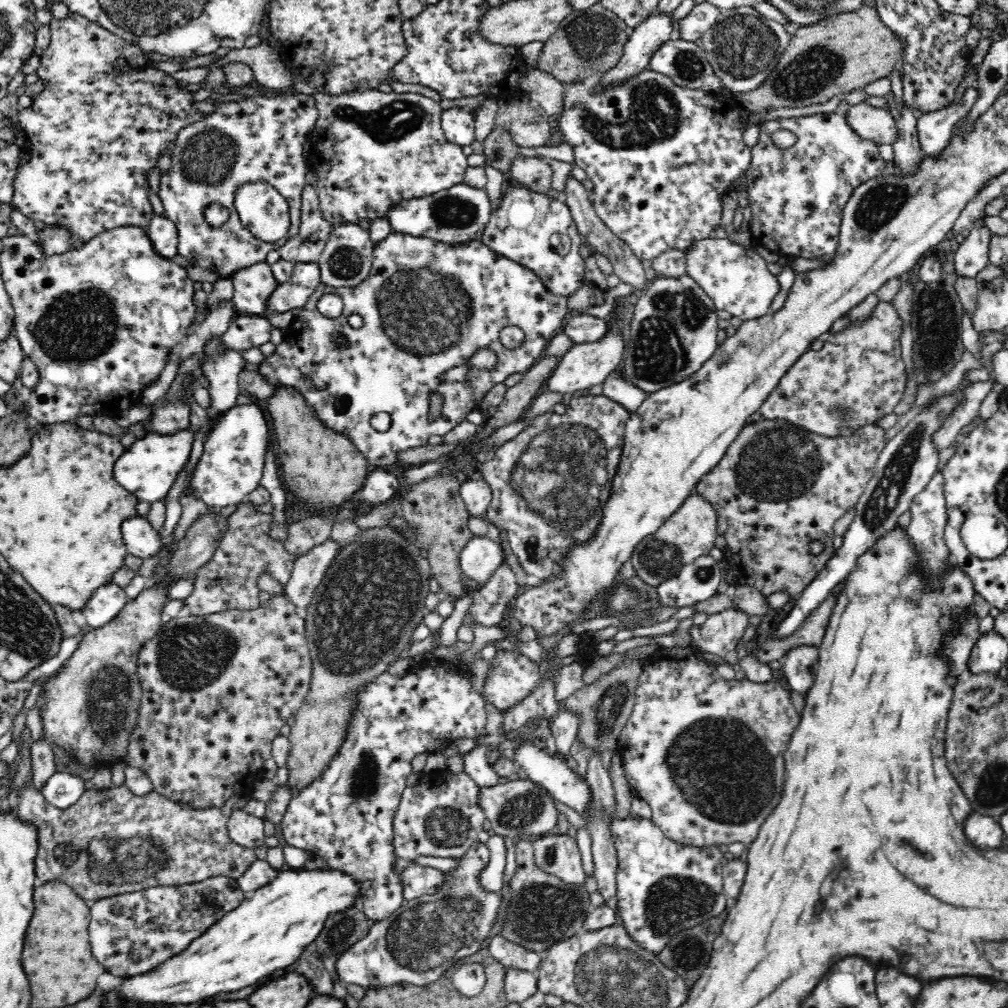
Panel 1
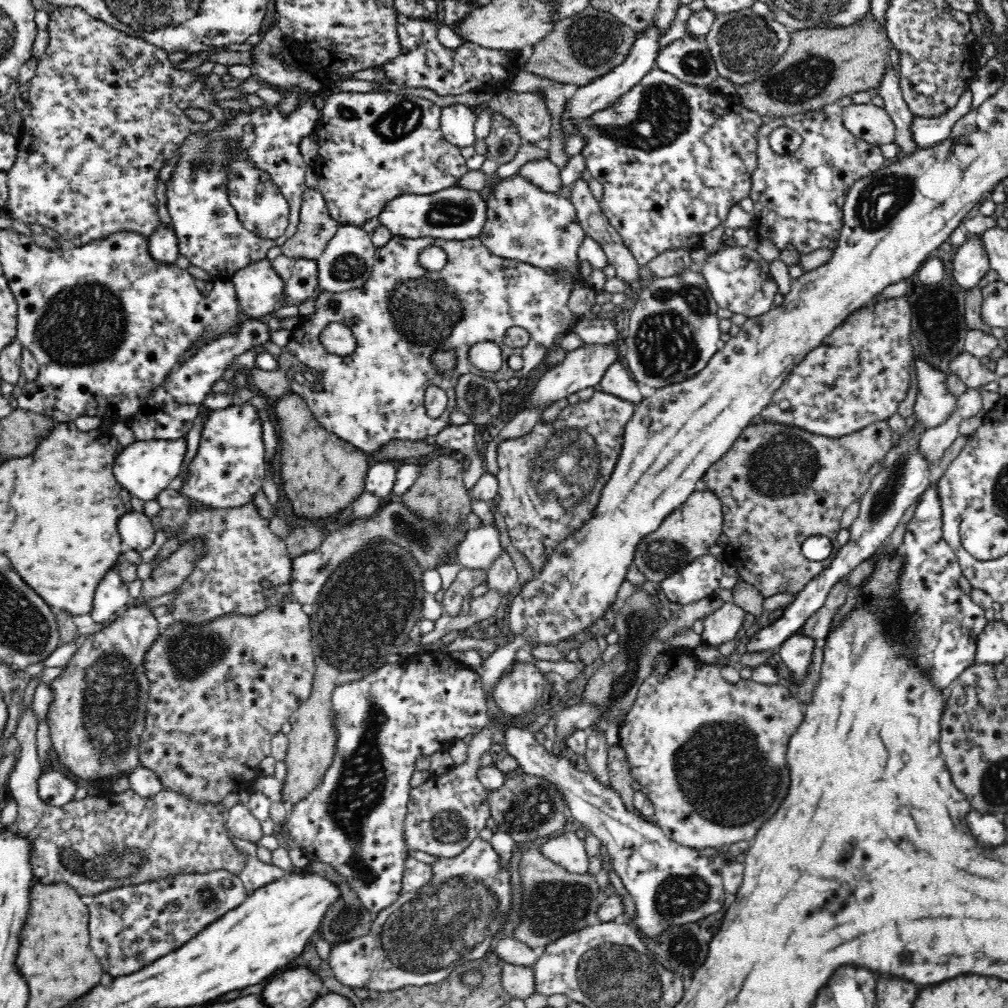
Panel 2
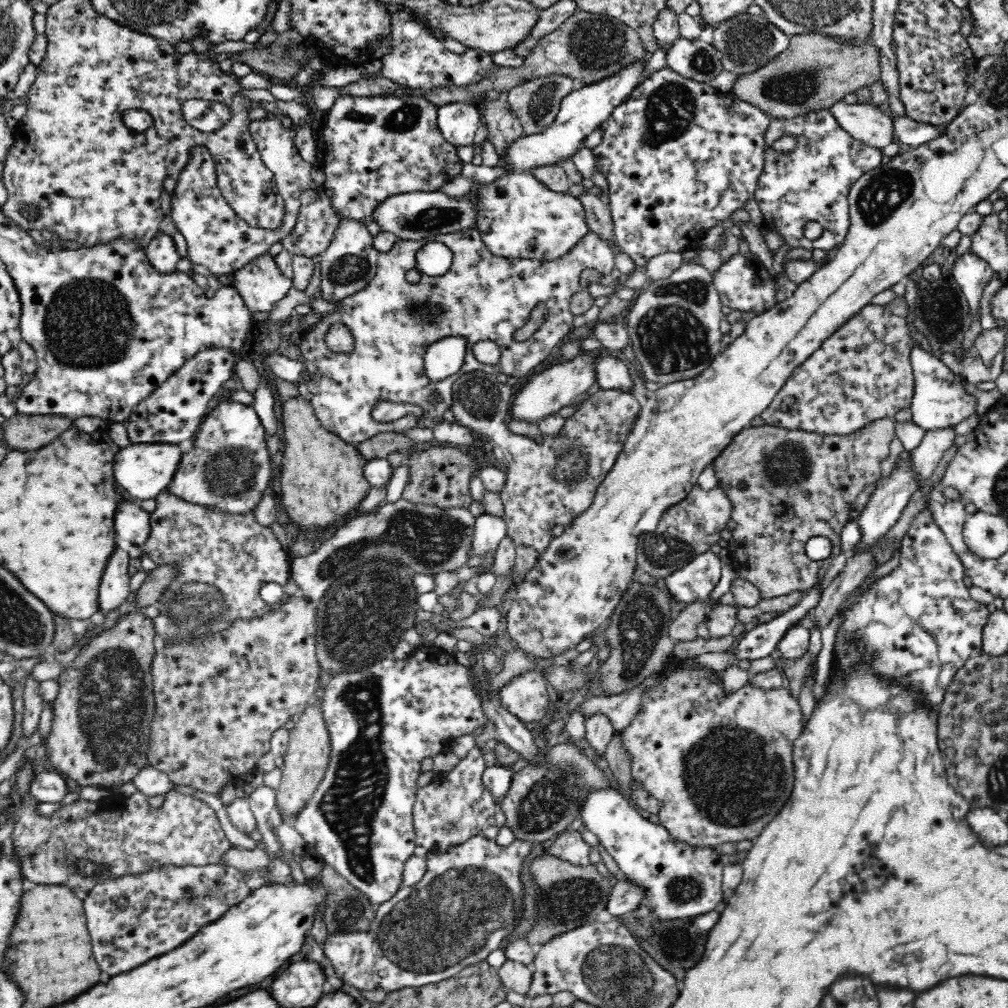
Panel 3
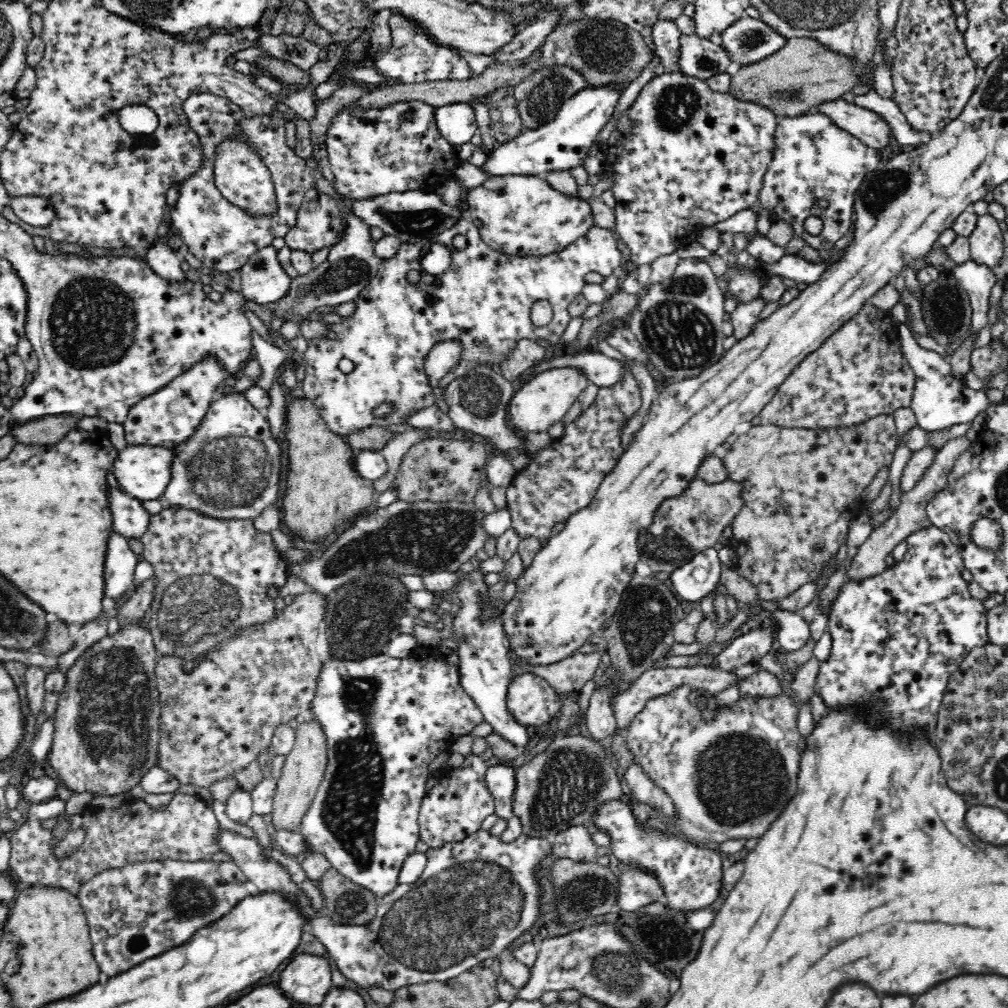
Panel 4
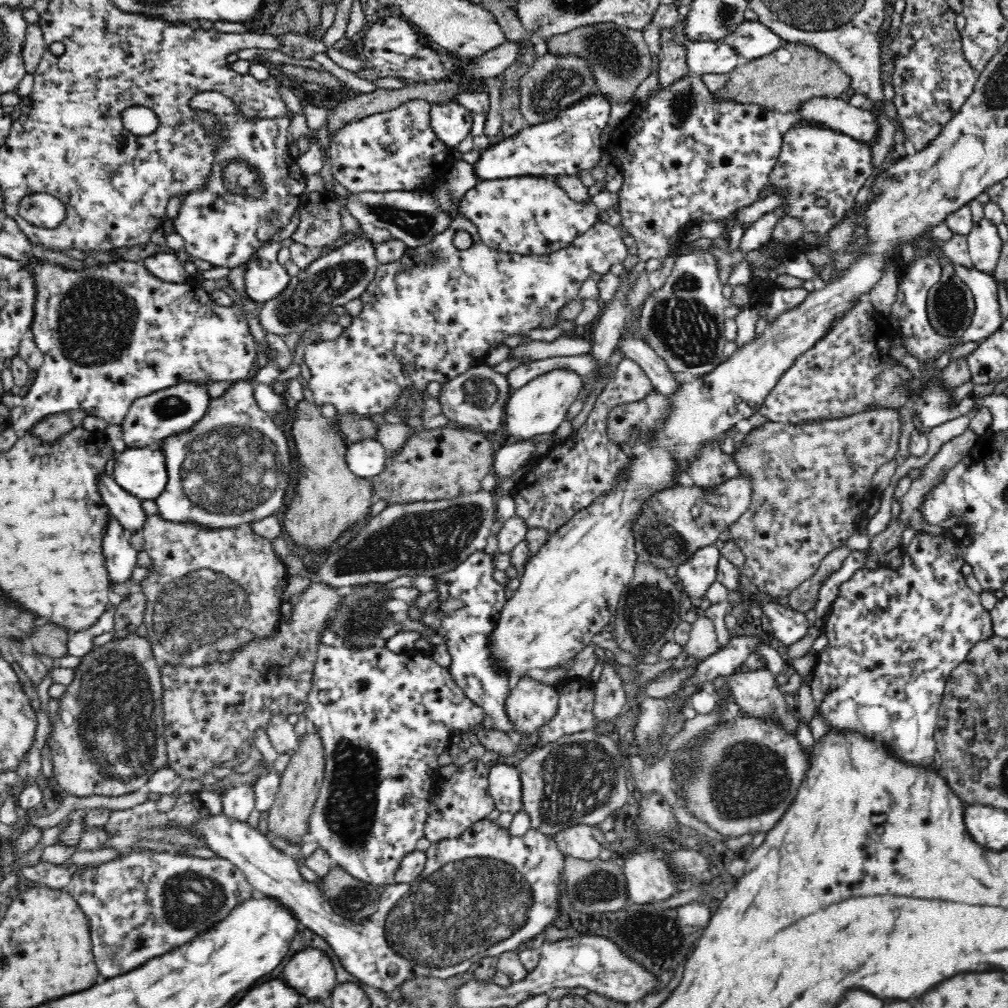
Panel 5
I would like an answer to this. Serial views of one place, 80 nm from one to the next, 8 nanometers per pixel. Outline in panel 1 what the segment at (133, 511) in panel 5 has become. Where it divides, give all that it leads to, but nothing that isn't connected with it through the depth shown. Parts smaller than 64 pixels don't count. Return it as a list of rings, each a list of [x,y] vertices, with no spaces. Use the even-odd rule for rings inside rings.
[[[129,518],[123,522],[121,531],[127,552],[131,556],[142,560],[152,559],[162,550],[162,538],[146,518]]]

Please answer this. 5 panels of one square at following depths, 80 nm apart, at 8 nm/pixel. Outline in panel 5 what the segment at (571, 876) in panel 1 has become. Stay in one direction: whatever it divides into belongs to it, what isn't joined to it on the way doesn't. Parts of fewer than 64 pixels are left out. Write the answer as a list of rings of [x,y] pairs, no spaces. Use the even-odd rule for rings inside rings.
[[[576,825],[558,832],[554,838],[560,853],[565,857],[591,861],[598,857],[602,845],[594,839],[593,834],[593,826]]]

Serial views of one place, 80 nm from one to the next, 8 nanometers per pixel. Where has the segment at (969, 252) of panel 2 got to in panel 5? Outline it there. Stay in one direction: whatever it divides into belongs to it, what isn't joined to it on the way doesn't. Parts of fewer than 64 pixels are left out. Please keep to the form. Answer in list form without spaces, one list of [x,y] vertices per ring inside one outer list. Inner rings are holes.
[[[955,265],[955,276],[968,285],[974,299],[975,310],[970,326],[935,360],[933,367],[946,367],[956,346],[989,337],[1001,328],[1004,321],[998,311],[999,285],[994,275],[982,272],[974,266],[969,268]]]

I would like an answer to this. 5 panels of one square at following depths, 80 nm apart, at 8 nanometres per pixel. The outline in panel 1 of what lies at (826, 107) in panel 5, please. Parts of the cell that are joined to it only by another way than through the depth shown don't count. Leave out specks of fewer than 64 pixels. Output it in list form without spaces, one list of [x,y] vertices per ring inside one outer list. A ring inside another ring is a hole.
[[[860,103],[851,106],[848,110],[847,122],[850,124],[856,134],[864,139],[872,140],[876,145],[892,145],[898,140],[898,129],[896,119],[890,111],[882,110],[882,108],[874,108],[870,104]]]

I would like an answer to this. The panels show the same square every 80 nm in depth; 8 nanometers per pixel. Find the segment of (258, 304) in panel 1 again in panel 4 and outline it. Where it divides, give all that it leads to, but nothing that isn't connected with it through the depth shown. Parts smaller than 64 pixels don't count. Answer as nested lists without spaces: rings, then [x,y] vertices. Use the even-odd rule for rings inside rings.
[[[272,245],[256,251],[238,270],[240,292],[248,301],[270,304],[284,298],[291,287],[291,277],[284,271]]]

